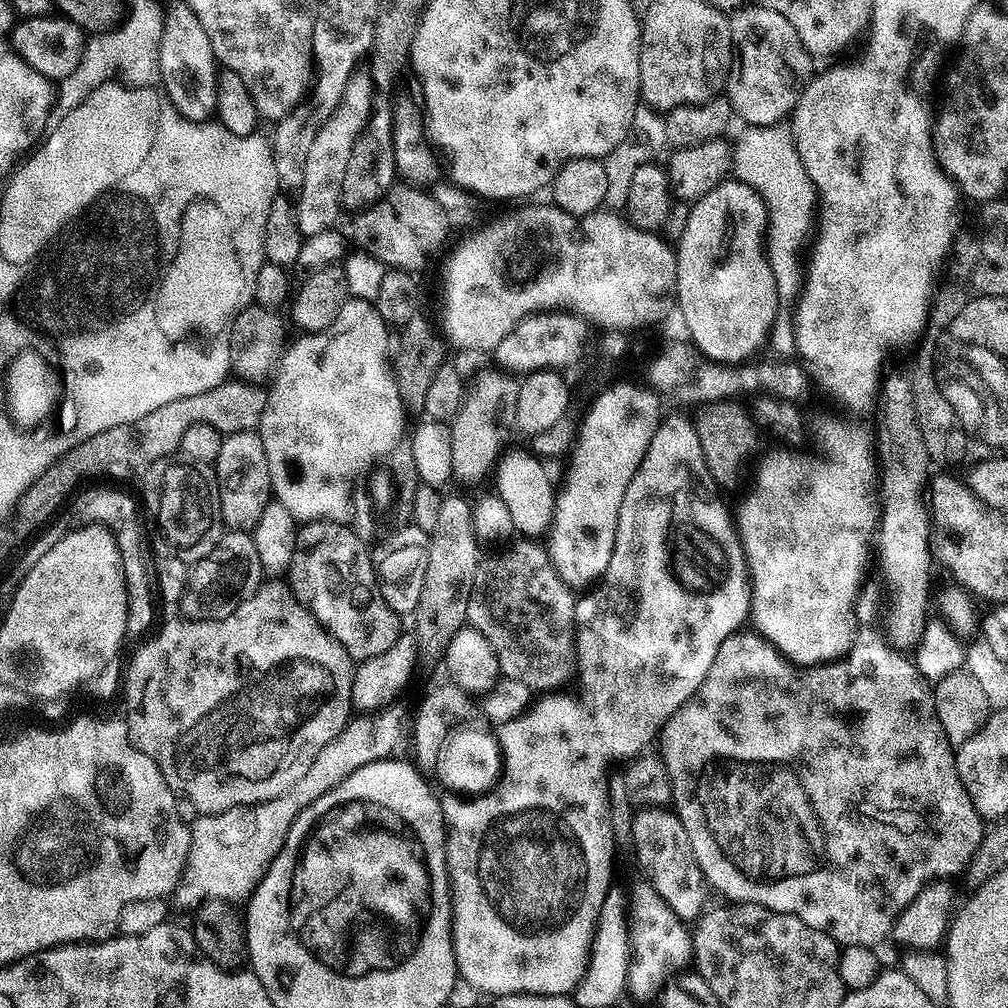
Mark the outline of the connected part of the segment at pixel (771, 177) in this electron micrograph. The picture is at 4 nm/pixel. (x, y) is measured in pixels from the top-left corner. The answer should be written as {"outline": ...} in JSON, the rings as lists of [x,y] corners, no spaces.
{"outline":[[[787,123],[765,128],[748,126],[734,140],[734,176],[764,199],[768,208],[766,251],[781,305],[795,305],[806,283],[805,265],[800,265],[800,247],[813,235],[818,220],[818,193],[802,166],[791,127]]]}

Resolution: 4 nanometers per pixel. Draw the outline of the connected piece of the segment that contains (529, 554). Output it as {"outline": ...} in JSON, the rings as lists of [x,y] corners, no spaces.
{"outline":[[[517,540],[512,546],[492,555],[481,557],[470,590],[467,618],[469,627],[478,630],[494,649],[501,675],[521,682],[538,694],[557,691],[576,672],[576,596],[562,582],[548,556],[547,549],[534,540]]]}

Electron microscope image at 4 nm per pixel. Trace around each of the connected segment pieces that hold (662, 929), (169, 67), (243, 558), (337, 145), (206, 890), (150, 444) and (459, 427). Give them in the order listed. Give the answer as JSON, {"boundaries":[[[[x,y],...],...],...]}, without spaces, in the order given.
{"boundaries":[[[[641,882],[640,885],[638,885],[634,892],[630,894],[630,931],[632,933],[632,951],[633,951],[633,957],[632,957],[632,966],[630,970],[628,971],[628,992],[630,996],[634,996],[640,1000],[648,1000],[652,997],[652,999],[659,993],[659,990],[661,986],[667,981],[669,972],[668,968],[672,968],[671,970],[676,970],[682,967],[685,967],[687,964],[685,962],[688,962],[687,954],[691,951],[692,948],[692,939],[691,939],[691,933],[689,932],[689,929],[686,930],[687,925],[678,919],[678,917],[674,914],[672,910],[668,906],[666,906],[666,902],[663,902],[662,898],[654,889],[652,886],[646,882]]],[[[180,6],[173,12],[171,9],[165,17],[164,34],[160,39],[160,76],[178,114],[195,124],[211,121],[217,115],[220,74],[210,37],[206,35],[206,30],[202,30],[202,22],[198,22],[187,6]]],[[[225,531],[220,547],[189,571],[188,588],[180,600],[179,611],[189,620],[226,618],[259,590],[265,576],[265,570],[258,562],[258,550],[254,546],[252,533]]],[[[333,118],[324,124],[314,138],[314,146],[310,146],[310,155],[306,158],[306,170],[302,174],[302,186],[295,197],[296,217],[300,233],[304,237],[322,234],[333,227],[342,213],[342,178],[346,178],[346,166],[352,157],[352,141],[356,139],[357,125],[348,120]]],[[[393,702],[375,712],[353,715],[344,730],[322,748],[318,758],[314,758],[314,766],[310,766],[290,791],[261,804],[243,804],[225,812],[197,815],[197,820],[190,824],[190,854],[174,900],[191,906],[199,906],[205,900],[225,900],[233,906],[239,905],[239,900],[240,903],[246,902],[282,850],[296,816],[322,794],[334,790],[338,782],[350,778],[354,770],[362,770],[362,766],[370,766],[370,762],[389,759],[400,739],[403,736],[405,739],[409,724],[409,709],[407,712],[400,702]]],[[[229,378],[214,386],[214,390],[202,390],[202,394],[190,394],[190,398],[174,398],[174,402],[158,406],[158,410],[134,422],[110,426],[110,430],[102,430],[94,434],[94,438],[86,438],[86,442],[74,446],[59,456],[57,461],[76,485],[84,482],[87,476],[96,476],[107,468],[143,470],[154,462],[175,457],[180,451],[182,434],[186,434],[190,426],[212,426],[223,436],[259,429],[262,410],[266,410],[267,401],[267,387],[256,382]]],[[[500,366],[481,367],[471,377],[466,388],[464,405],[450,422],[450,450],[452,451],[452,475],[458,481],[472,484],[480,480],[491,468],[497,467],[500,451],[508,444],[512,432],[517,431],[516,411],[520,380],[512,372]]]]}

